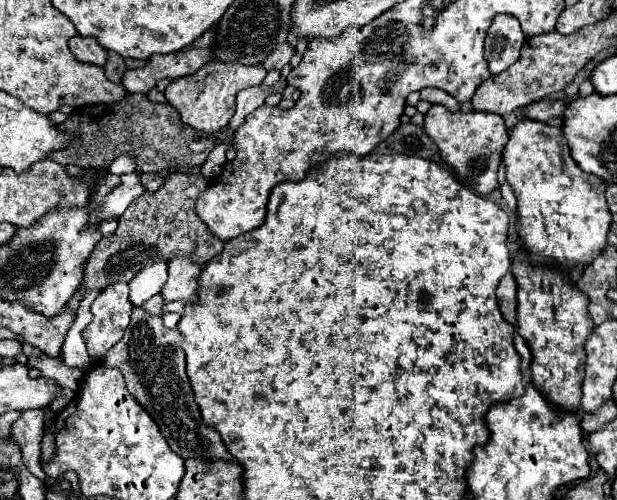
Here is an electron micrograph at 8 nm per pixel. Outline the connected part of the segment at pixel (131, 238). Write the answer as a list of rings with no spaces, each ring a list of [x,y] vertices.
[[[169,172],[157,192],[145,192],[141,200],[129,204],[123,216],[119,216],[119,228],[109,236],[103,236],[87,260],[83,294],[89,290],[101,292],[113,282],[129,282],[141,268],[155,260],[169,260],[171,254],[187,254],[197,264],[207,264],[213,256],[217,256],[225,242],[219,240],[195,212],[195,202],[207,186],[209,182],[201,174]]]

